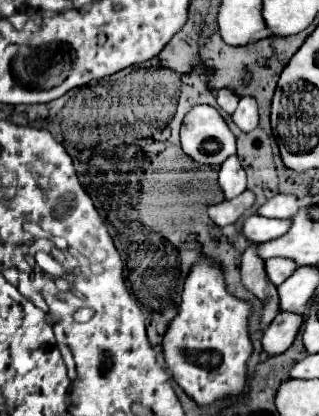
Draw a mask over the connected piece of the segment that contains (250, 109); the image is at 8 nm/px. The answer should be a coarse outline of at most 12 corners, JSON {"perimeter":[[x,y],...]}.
{"perimeter":[[240,99],[232,119],[242,131],[258,127],[258,103]]}

